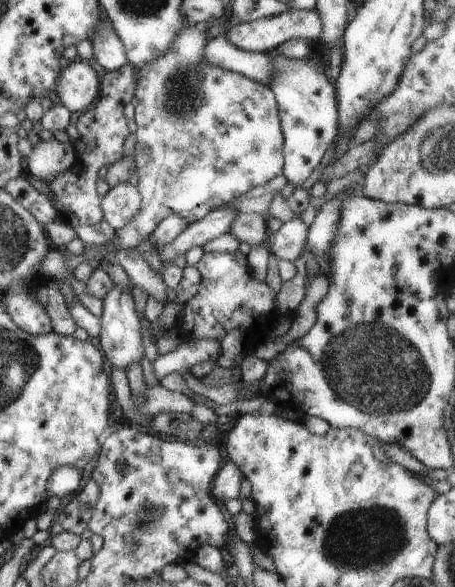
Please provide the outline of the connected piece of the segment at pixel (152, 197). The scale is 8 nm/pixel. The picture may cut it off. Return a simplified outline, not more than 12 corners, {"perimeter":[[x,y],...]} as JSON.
{"perimeter":[[210,23],[137,68],[142,201],[70,271],[282,174],[274,92],[203,61]]}

